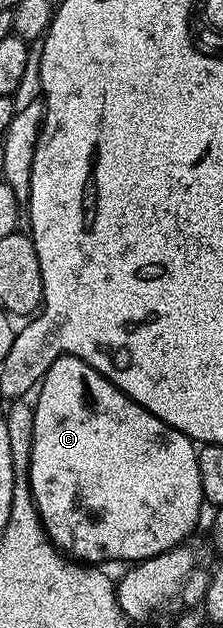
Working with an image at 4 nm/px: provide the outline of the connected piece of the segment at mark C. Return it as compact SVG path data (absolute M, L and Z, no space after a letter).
M60 355L56 361L44 373L44 382L39 382L36 401L32 405L34 411L34 435L32 436L32 450L30 451L30 463L28 464L28 482L32 488L32 498L36 504L36 510L44 529L48 532L48 538L61 553L80 563L104 563L100 561L128 561L127 563L139 563L162 555L170 551L175 545L183 545L188 537L196 529L200 521L200 512L206 509L204 492L202 491L202 475L198 467L197 442L192 441L182 431L170 427L162 419L158 419L150 411L146 411L137 403L125 395L121 389L108 381L94 367L90 367L82 359L71 355Z

